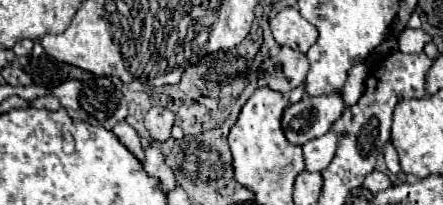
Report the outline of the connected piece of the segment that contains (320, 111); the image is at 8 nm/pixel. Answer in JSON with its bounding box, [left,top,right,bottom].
[281,93,345,145]

